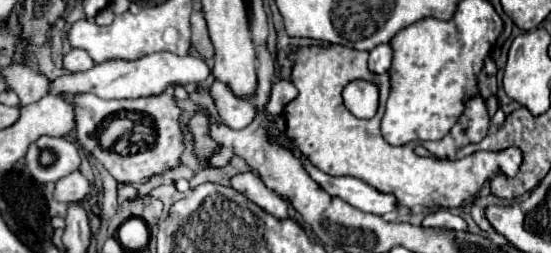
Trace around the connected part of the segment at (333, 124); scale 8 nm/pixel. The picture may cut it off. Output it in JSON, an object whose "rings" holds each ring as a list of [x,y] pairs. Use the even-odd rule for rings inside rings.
{"rings":[[[311,45],[301,47],[289,55],[293,61],[291,83],[297,87],[299,95],[285,105],[283,117],[287,121],[287,135],[299,147],[299,151],[309,157],[309,161],[327,175],[349,175],[365,181],[381,193],[395,195],[399,207],[413,209],[415,205],[439,205],[443,209],[459,207],[461,203],[473,199],[485,185],[487,179],[503,173],[505,177],[515,177],[521,165],[519,147],[507,147],[501,151],[477,151],[465,159],[437,159],[415,155],[415,144],[389,145],[381,131],[381,115],[385,113],[387,99],[391,93],[391,75],[371,73],[367,67],[367,51],[355,51],[343,45]],[[359,75],[373,75],[379,83],[379,111],[373,119],[357,119],[351,115],[341,99],[343,83],[357,79]]]}

